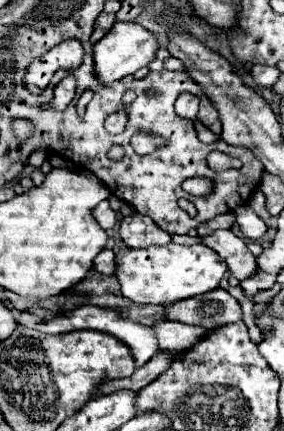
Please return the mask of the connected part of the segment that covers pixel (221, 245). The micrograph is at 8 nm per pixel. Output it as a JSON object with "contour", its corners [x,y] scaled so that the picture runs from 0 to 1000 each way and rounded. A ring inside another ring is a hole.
{"contour":[[[761,534],[718,552],[718,566],[775,589],[775,599],[803,613],[810,640],[838,654],[908,636],[901,594],[873,580],[866,557],[831,548],[817,534]]]}

